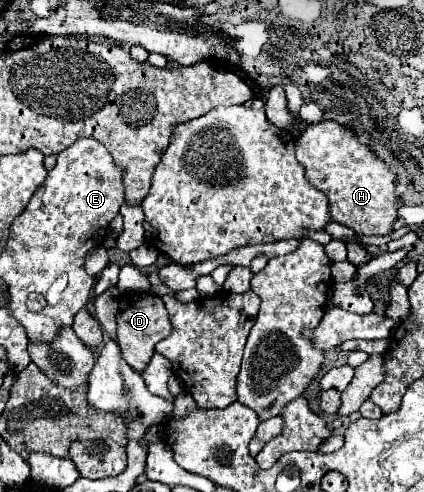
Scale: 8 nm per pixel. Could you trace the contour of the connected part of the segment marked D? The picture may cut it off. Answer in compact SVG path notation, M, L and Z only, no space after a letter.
M134 292L134 294L122 294L120 296L120 310L116 314L118 322L118 346L122 350L122 358L138 372L142 372L154 354L154 346L170 336L172 326L168 322L168 312L164 308L164 302L160 296L150 292Z

